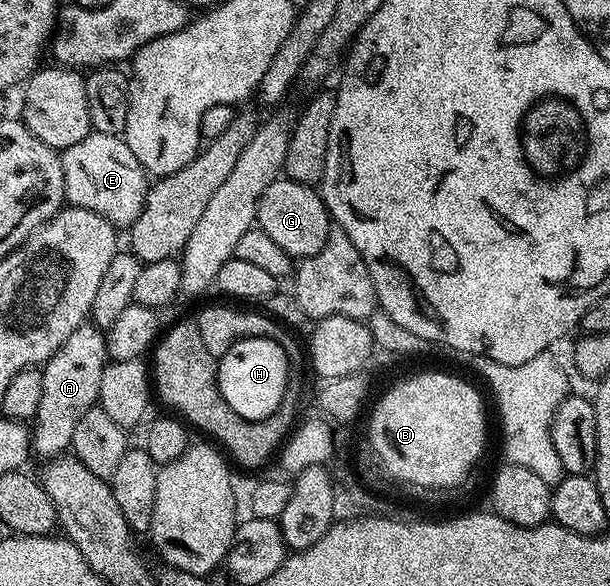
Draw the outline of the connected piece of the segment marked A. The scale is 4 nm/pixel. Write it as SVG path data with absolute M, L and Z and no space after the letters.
M86 321L40 368L43 377L43 397L39 409L31 420L31 451L41 461L58 458L72 448L75 425L79 417L97 403L99 381L103 381L103 369L107 362L106 332Z

